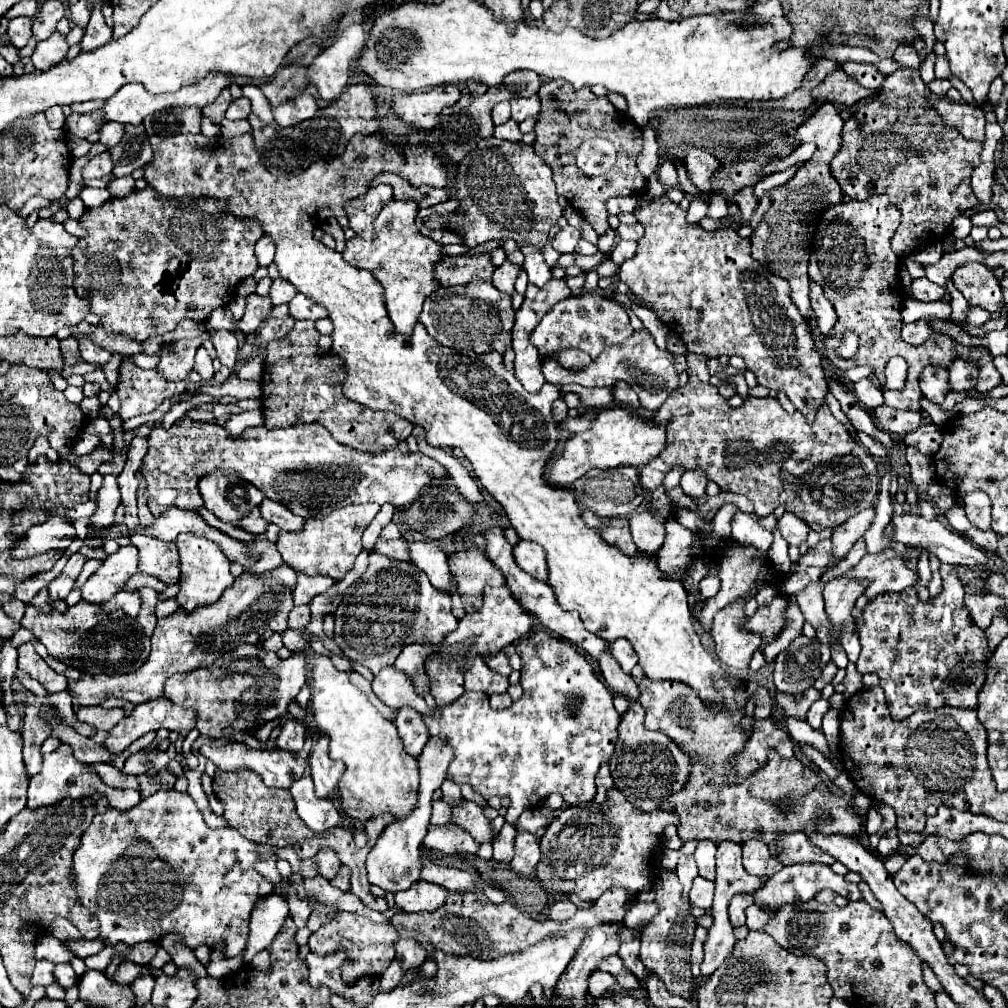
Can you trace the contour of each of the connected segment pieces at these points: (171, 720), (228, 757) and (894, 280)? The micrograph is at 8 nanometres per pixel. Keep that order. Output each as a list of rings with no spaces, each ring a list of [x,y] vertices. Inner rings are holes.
[[[155,698],[143,704],[137,704],[129,716],[125,716],[119,724],[115,724],[103,742],[103,746],[117,754],[123,752],[131,742],[141,738],[151,730],[159,730],[161,726],[167,730],[175,730],[181,736],[187,736],[191,728],[195,728],[195,712],[171,704],[167,698]]]
[[[225,744],[221,748],[211,748],[211,746],[201,746],[201,756],[211,760],[219,770],[225,772],[237,772],[237,770],[253,770],[263,778],[267,786],[277,786],[277,788],[289,788],[295,778],[301,778],[305,768],[307,768],[307,756],[309,748],[305,746],[299,752],[285,752],[285,750],[253,750],[243,744]]]
[[[877,194],[867,200],[843,200],[835,206],[829,206],[821,212],[815,236],[813,236],[813,250],[809,258],[809,278],[821,284],[825,296],[833,302],[837,312],[837,324],[833,326],[833,334],[823,336],[825,356],[835,366],[869,366],[873,376],[881,384],[885,384],[885,364],[893,356],[901,356],[909,364],[907,384],[903,390],[885,390],[885,404],[899,408],[899,410],[921,410],[919,400],[923,398],[919,390],[919,376],[923,368],[935,366],[949,370],[957,358],[977,354],[977,386],[979,392],[989,392],[991,388],[1001,384],[1001,374],[993,366],[993,356],[983,346],[963,346],[953,338],[933,332],[921,346],[911,346],[901,340],[901,310],[905,304],[905,288],[899,278],[899,258],[891,250],[889,242],[899,226],[899,210],[895,204],[889,202],[887,196]],[[851,330],[859,336],[859,352],[851,360],[841,360],[835,352],[831,352],[833,342],[839,336]]]

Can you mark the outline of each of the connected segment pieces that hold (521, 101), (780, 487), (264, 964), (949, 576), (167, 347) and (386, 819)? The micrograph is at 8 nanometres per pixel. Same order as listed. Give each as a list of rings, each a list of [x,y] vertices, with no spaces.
[[[533,94],[529,98],[513,98],[511,100],[511,112],[513,112],[513,118],[517,122],[523,122],[529,116],[537,118],[539,106],[541,106],[541,102],[539,102],[539,96],[537,94]]]
[[[687,354],[687,366],[689,382],[683,388],[677,388],[653,416],[653,422],[663,422],[665,416],[671,416],[667,424],[669,444],[665,444],[665,450],[655,460],[639,470],[639,480],[645,490],[661,486],[665,474],[673,468],[683,472],[699,468],[721,490],[749,496],[755,502],[755,514],[767,516],[785,502],[785,508],[799,514],[805,522],[811,522],[813,530],[835,528],[853,514],[875,504],[879,490],[877,464],[871,454],[867,454],[867,450],[851,438],[849,430],[831,414],[827,404],[817,410],[817,418],[813,422],[807,422],[799,410],[795,414],[787,414],[773,398],[753,398],[753,402],[745,402],[741,408],[729,408],[727,400],[709,382],[709,356]]]
[[[261,950],[255,954],[255,958],[249,962],[249,966],[253,966],[255,970],[259,972],[269,972],[269,964],[271,964],[271,958],[269,958],[269,950]]]
[[[941,564],[941,578],[943,578],[941,594],[937,598],[929,598],[927,602],[921,602],[913,588],[907,588],[897,594],[889,592],[881,594],[879,598],[875,598],[875,602],[869,602],[863,608],[863,626],[859,632],[861,656],[857,660],[857,670],[861,674],[873,672],[879,676],[879,686],[885,690],[891,718],[895,720],[903,720],[917,710],[941,708],[943,702],[951,702],[951,706],[959,708],[959,702],[963,702],[963,694],[951,694],[951,686],[943,690],[943,678],[951,682],[951,678],[955,678],[955,666],[959,666],[959,662],[979,662],[979,666],[987,666],[989,658],[987,636],[967,612],[967,606],[963,602],[965,598],[963,584],[957,576],[955,566]]]
[[[205,334],[191,340],[183,338],[183,340],[163,344],[159,350],[159,364],[155,370],[167,380],[185,380],[193,368],[195,350],[201,346],[203,340]]]
[[[389,812],[367,820],[367,824],[365,824],[365,832],[367,832],[367,838],[369,838],[367,846],[373,846],[373,844],[377,842],[377,838],[379,838],[379,834],[385,830],[385,826],[389,826],[393,820],[395,820],[395,818],[393,818]]]

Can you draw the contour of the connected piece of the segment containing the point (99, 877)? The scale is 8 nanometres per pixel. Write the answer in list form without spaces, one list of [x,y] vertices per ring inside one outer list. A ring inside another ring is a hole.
[[[159,790],[153,796],[141,800],[137,806],[133,806],[133,808],[125,810],[125,812],[115,810],[115,808],[109,806],[109,808],[105,808],[105,812],[95,814],[91,826],[81,836],[79,848],[73,854],[73,868],[71,868],[69,880],[71,880],[71,888],[77,894],[77,902],[97,916],[97,920],[99,920],[99,938],[103,940],[105,946],[117,946],[117,944],[135,946],[139,942],[159,942],[163,936],[173,932],[191,950],[195,950],[195,948],[199,948],[203,944],[209,944],[211,948],[221,948],[223,956],[233,958],[233,956],[239,956],[239,954],[243,954],[247,950],[249,916],[251,916],[251,910],[253,910],[255,902],[273,892],[273,884],[255,870],[255,864],[259,860],[267,860],[269,856],[273,856],[275,850],[277,848],[271,846],[269,852],[257,852],[257,844],[247,840],[245,836],[241,836],[235,828],[229,828],[229,826],[227,828],[209,828],[205,824],[205,820],[203,820],[203,814],[197,810],[197,806],[195,806],[195,802],[193,802],[193,798],[189,794],[181,794],[181,792],[175,792],[175,790]]]

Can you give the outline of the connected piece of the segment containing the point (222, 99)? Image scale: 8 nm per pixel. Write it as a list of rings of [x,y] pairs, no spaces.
[[[225,88],[225,90],[221,90],[221,94],[219,94],[219,98],[215,102],[211,102],[211,104],[207,104],[203,108],[203,116],[209,118],[213,124],[219,124],[223,120],[223,116],[225,116],[225,110],[227,110],[229,104],[231,104],[231,94]]]

